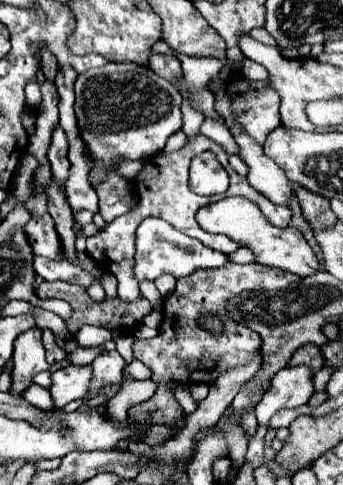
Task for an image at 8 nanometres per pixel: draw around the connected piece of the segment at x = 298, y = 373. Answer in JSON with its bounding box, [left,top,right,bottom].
[255,365,315,427]

